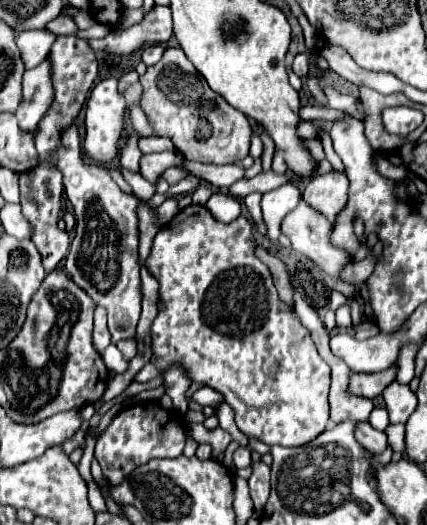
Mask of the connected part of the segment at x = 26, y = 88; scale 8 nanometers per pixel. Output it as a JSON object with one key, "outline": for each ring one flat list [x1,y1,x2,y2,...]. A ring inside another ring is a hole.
{"outline":[[45,59,41,67,25,71,23,75,23,103,17,109,19,127,31,131,43,119,55,99,55,87,51,79,51,61]]}

